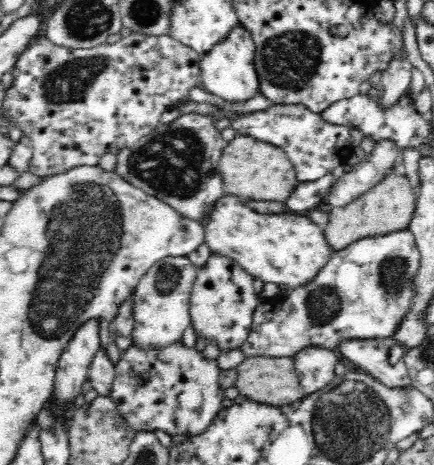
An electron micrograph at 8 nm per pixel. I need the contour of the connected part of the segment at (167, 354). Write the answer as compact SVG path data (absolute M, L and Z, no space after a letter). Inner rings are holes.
M181 340L167 345L145 345L132 341L129 348L120 354L119 362L113 366L114 378L109 396L117 405L122 418L135 432L155 433L157 430L163 430L172 437L181 434L186 438L196 438L212 426L213 419L223 408L221 402L225 398L225 388L220 386L221 370L217 362L197 352L195 347L187 348Z

